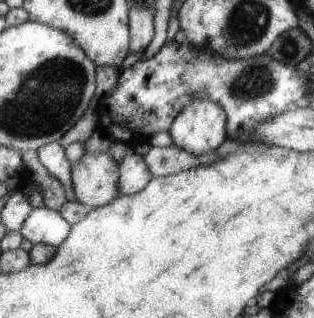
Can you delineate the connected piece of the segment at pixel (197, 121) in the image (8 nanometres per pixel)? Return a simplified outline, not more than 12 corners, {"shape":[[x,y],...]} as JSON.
{"shape":[[186,105],[170,127],[182,150],[205,155],[228,137],[226,109]]}

